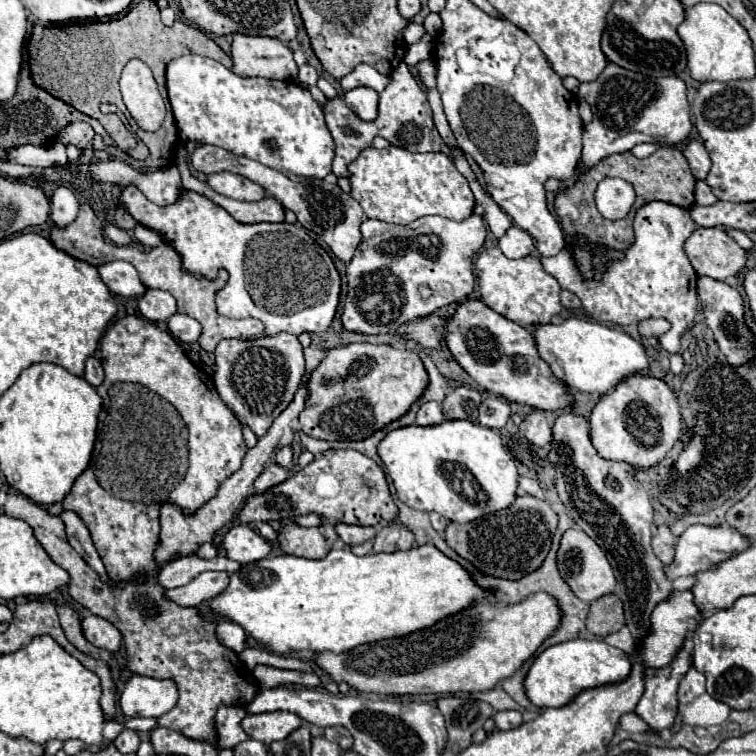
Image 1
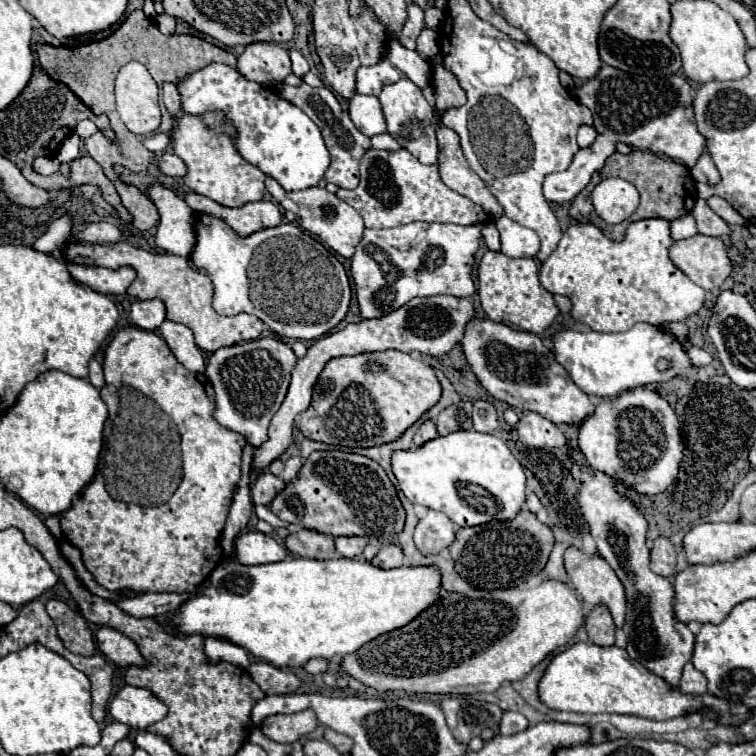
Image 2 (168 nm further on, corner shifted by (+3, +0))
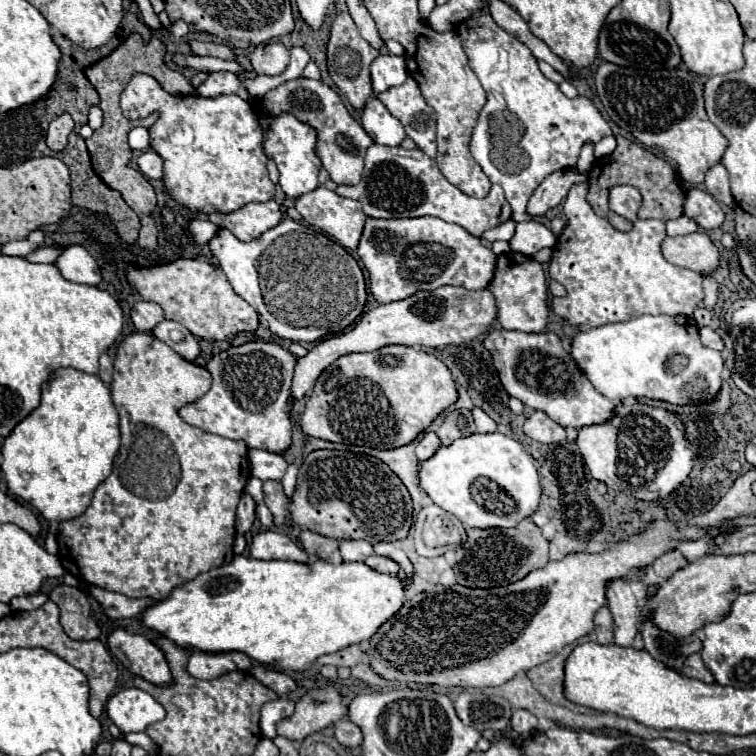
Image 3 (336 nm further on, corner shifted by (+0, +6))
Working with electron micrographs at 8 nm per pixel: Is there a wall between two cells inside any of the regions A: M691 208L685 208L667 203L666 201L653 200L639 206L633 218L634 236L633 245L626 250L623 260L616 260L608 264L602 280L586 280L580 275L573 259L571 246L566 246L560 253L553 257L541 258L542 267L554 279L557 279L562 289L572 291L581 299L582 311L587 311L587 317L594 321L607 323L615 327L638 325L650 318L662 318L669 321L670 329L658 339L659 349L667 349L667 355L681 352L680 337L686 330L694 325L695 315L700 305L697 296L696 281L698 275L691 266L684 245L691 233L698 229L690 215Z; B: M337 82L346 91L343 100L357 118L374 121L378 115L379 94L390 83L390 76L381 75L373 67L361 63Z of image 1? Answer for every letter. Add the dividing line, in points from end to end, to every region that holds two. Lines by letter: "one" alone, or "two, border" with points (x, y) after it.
A: one
B: two, border (346, 92), (355, 86), (365, 85), (370, 86), (378, 94)

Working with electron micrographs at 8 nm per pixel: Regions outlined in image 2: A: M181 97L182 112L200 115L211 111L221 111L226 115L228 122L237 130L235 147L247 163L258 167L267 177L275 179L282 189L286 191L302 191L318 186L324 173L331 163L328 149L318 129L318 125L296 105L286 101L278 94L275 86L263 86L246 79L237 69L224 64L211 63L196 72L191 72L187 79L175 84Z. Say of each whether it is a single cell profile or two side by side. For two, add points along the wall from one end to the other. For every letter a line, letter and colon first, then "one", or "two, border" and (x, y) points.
A: one

